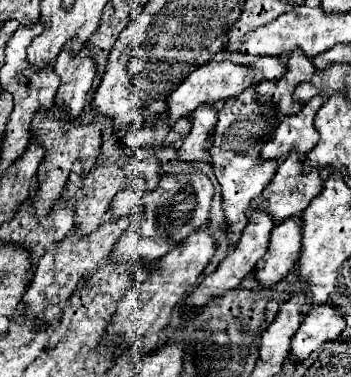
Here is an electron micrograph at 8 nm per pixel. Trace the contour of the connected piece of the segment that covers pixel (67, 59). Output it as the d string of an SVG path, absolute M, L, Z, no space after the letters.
M72 42L66 44L66 48L60 52L60 56L54 62L54 72L60 78L56 102L70 114L70 118L76 118L86 104L88 90L92 88L96 64L90 58L86 46L76 56L72 56L70 44Z

